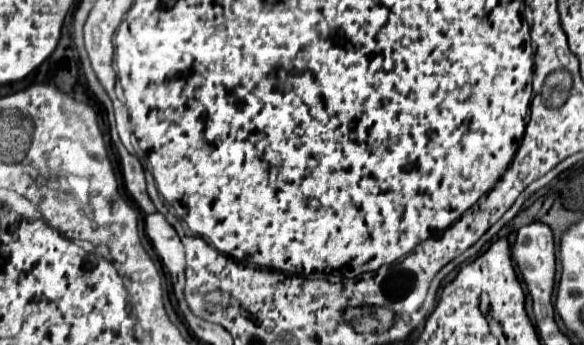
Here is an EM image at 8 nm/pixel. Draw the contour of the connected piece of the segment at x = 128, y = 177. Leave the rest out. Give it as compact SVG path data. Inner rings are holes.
M116 143L116 149L118 149L118 155L120 155L120 163L122 163L122 175L124 175L124 183L126 183L126 189L130 191L130 195L134 197L134 201L138 203L138 207L150 215L150 213L156 213L148 193L146 193L146 181L144 181L144 171L142 171L142 165L140 161L130 155L122 143Z

